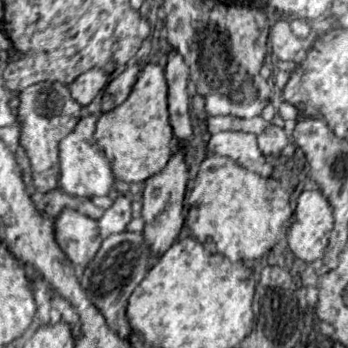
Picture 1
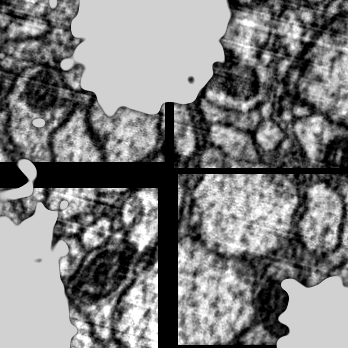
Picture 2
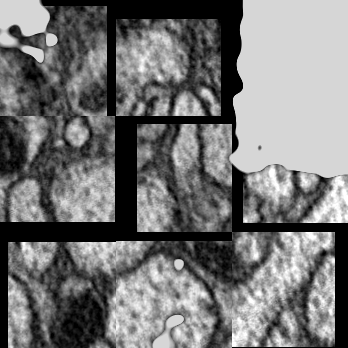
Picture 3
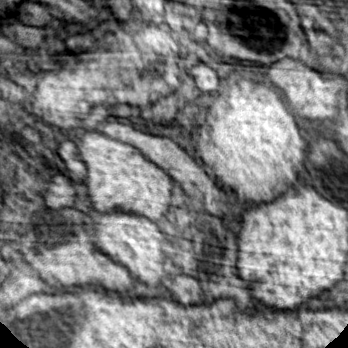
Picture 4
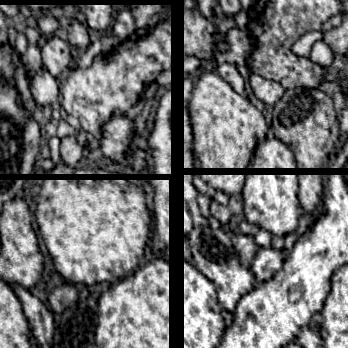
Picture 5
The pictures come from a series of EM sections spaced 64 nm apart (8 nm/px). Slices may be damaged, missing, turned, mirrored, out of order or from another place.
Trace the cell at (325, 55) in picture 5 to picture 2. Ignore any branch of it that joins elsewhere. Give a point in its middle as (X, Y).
(34, 27)

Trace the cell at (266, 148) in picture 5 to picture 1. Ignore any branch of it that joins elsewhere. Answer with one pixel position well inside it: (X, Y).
(86, 172)

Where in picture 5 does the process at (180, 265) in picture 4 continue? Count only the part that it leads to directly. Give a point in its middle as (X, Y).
(244, 245)

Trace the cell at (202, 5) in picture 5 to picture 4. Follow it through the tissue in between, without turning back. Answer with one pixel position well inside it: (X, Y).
(11, 92)

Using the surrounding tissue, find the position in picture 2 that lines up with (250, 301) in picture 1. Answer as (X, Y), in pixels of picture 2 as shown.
(250, 294)

